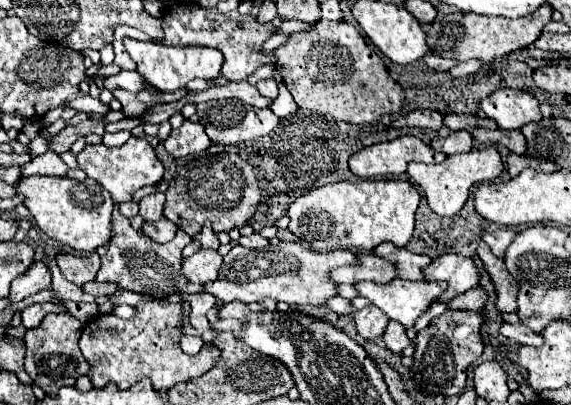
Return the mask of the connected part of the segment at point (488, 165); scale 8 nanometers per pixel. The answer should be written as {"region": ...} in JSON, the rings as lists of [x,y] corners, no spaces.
{"region":[[[493,146],[473,148],[471,152],[465,152],[465,154],[447,156],[447,160],[443,164],[433,166],[433,164],[411,162],[407,168],[409,178],[421,186],[429,208],[439,216],[455,216],[465,206],[473,184],[479,184],[485,180],[495,180],[501,172],[503,172],[503,162],[501,162],[499,152]]]}

